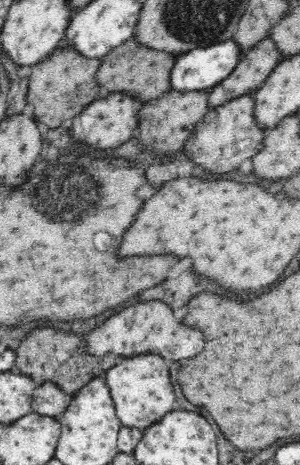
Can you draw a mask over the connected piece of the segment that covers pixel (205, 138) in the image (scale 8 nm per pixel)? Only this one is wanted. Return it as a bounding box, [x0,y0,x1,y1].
[183,93,266,173]

